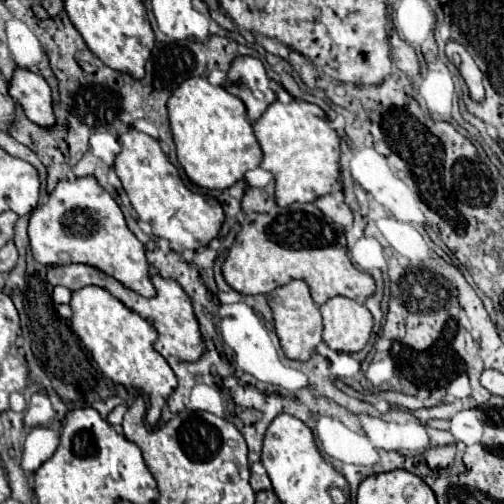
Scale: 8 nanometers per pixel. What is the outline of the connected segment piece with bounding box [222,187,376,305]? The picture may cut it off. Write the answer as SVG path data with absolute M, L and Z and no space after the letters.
M250 187L250 189L246 189L246 195L242 199L240 227L242 227L238 233L240 241L236 239L232 243L228 257L224 261L224 267L222 267L224 279L238 293L244 293L244 295L264 293L266 295L266 293L274 291L276 287L282 287L294 279L304 279L312 289L314 301L318 305L322 305L328 299L338 297L338 295L354 299L354 301L364 301L364 299L372 297L376 291L376 283L374 283L372 275L356 269L350 263L344 229L338 223L334 223L332 219L328 219L314 203L294 203L294 205L282 209L264 189Z

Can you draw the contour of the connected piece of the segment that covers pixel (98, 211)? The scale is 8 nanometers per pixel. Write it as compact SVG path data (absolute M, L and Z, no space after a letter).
M94 177L58 181L48 203L32 211L28 237L32 255L42 265L84 263L114 277L126 289L132 289L142 297L150 299L156 295L144 245L128 229L114 197L104 191Z

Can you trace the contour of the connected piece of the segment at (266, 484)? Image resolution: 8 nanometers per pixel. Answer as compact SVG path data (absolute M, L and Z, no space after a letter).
M254 463L254 465L252 465L252 479L250 479L250 483L252 483L252 489L254 489L256 493L258 493L258 491L268 491L268 489L272 489L270 479L268 479L266 469L264 469L262 463Z

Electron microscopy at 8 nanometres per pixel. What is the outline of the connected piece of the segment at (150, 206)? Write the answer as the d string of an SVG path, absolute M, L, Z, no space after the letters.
M130 129L128 133L120 135L120 145L122 153L114 161L114 169L124 185L124 191L128 193L134 211L142 221L150 223L156 237L168 239L176 253L186 249L196 251L218 237L226 217L224 207L214 197L192 193L182 183L178 169L164 155L158 139L140 133L138 129Z

